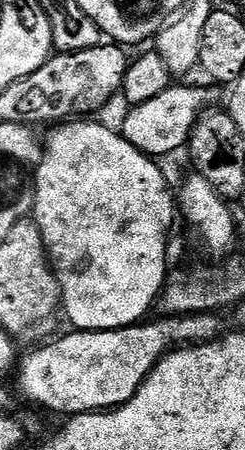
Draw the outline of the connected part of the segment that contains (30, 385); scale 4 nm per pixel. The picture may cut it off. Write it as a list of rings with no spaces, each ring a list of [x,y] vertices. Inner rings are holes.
[[[171,314],[152,324],[140,322],[127,328],[100,332],[68,331],[68,336],[31,352],[17,366],[17,392],[31,404],[56,412],[62,418],[86,412],[119,408],[145,383],[147,376],[168,352],[192,344],[208,344],[224,335],[219,314]],[[19,380],[19,384],[18,384]]]

